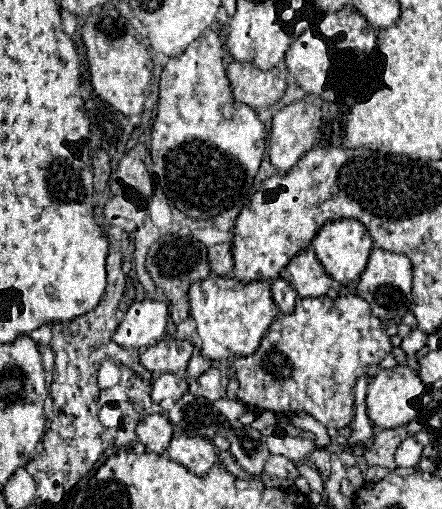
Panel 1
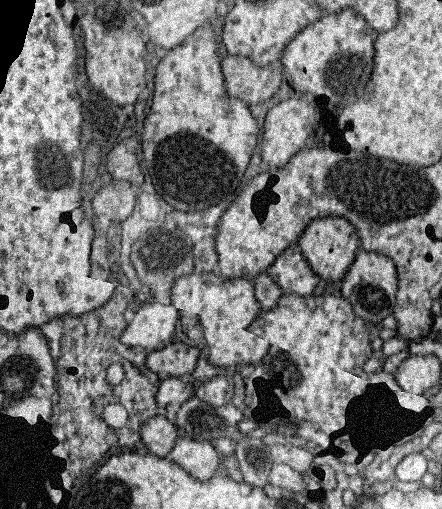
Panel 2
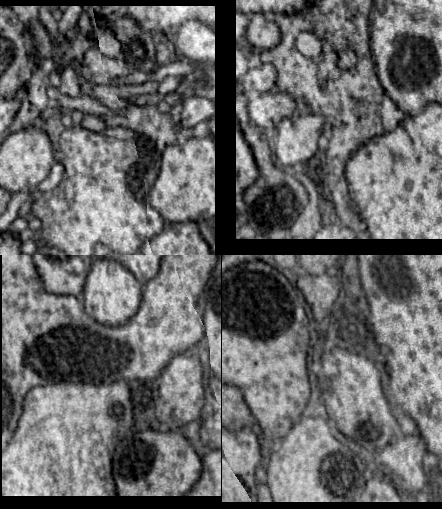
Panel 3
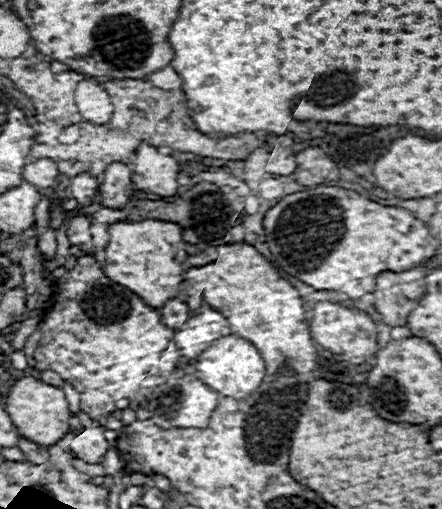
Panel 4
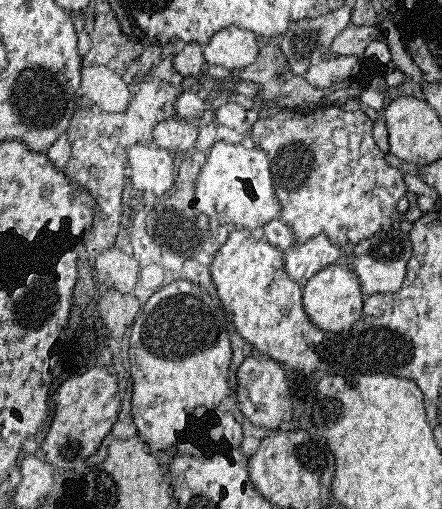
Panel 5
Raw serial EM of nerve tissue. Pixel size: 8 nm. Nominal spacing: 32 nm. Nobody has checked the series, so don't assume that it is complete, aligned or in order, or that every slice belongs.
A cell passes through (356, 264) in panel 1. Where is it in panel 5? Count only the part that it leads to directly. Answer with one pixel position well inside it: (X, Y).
(331, 300)

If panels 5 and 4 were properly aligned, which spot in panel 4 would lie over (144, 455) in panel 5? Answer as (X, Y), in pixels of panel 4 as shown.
(441, 237)

